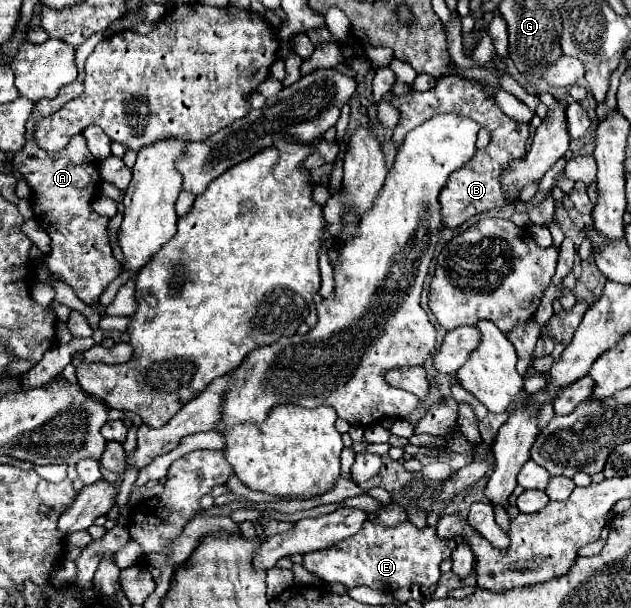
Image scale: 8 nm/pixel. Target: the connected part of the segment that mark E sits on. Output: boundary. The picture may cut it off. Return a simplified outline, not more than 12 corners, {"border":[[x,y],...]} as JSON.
{"border":[[367,519],[357,537],[303,555],[347,589],[395,591],[441,577],[455,539]]}

